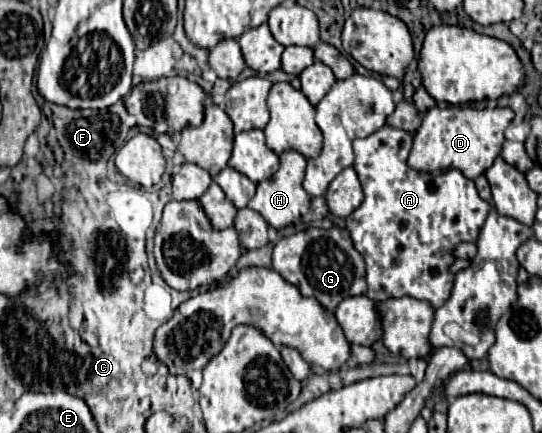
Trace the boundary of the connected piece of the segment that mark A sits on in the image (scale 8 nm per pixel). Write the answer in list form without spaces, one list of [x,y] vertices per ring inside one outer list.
[[[381,127],[375,135],[367,139],[355,139],[355,171],[363,185],[363,203],[347,217],[347,231],[351,233],[355,249],[363,255],[367,265],[367,297],[373,301],[385,301],[393,297],[415,297],[429,301],[435,309],[441,307],[453,287],[453,273],[449,265],[453,263],[453,249],[461,241],[475,241],[479,229],[491,211],[491,205],[483,201],[475,189],[475,183],[467,179],[461,171],[447,171],[439,177],[415,171],[407,165],[407,158],[413,144],[413,135],[393,127]]]

